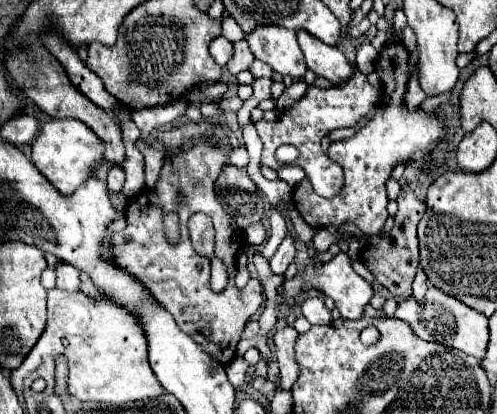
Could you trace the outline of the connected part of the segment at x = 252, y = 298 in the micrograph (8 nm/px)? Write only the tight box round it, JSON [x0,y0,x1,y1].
[112,121,264,363]

